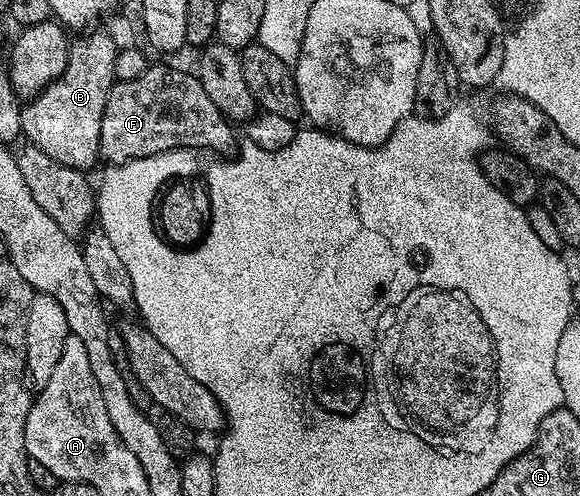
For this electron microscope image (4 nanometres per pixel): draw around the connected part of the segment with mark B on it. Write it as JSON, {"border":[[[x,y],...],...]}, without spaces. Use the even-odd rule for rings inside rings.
{"border":[[[93,31],[71,42],[64,73],[52,80],[45,91],[33,96],[27,102],[30,104],[22,107],[22,135],[25,142],[36,145],[36,149],[44,149],[52,161],[83,173],[89,172],[89,167],[100,159],[100,121],[104,117],[104,105],[108,101],[110,88],[116,82],[114,62],[119,53],[108,32]]]}

